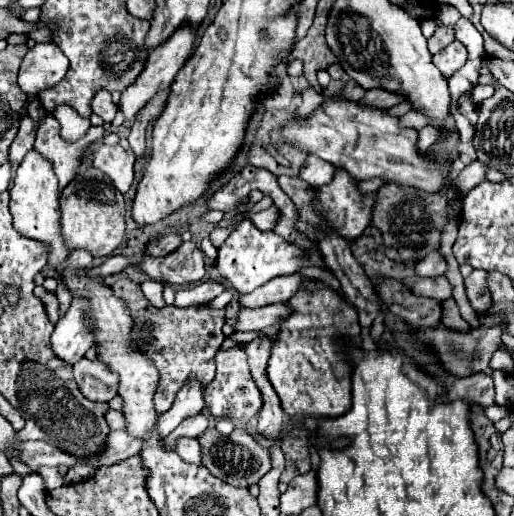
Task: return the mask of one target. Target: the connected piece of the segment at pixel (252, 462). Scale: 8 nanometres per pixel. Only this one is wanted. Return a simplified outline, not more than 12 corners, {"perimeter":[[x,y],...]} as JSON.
{"perimeter":[[245,428],[199,434],[203,466],[249,488],[271,470],[271,448]]}

